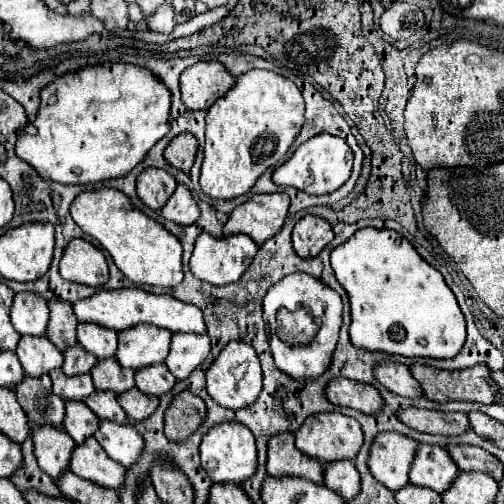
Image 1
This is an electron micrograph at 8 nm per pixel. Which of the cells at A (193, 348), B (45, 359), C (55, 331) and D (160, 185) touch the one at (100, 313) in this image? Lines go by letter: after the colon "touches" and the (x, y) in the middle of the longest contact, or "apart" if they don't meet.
A: touches (190, 333)
B: apart
C: touches (74, 313)
D: apart

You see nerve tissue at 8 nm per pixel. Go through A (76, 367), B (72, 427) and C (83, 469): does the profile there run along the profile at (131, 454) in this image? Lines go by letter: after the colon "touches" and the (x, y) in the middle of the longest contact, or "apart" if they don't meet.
A: apart
B: touches (97, 428)
C: touches (108, 454)

